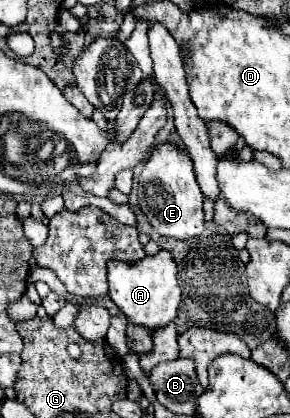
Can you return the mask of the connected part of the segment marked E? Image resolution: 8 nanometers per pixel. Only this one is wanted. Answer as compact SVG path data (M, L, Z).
M175 143L159 145L145 161L143 171L137 179L137 195L141 211L147 215L151 227L159 235L173 239L191 239L205 229L203 193L195 181L191 159L183 151L179 151Z

